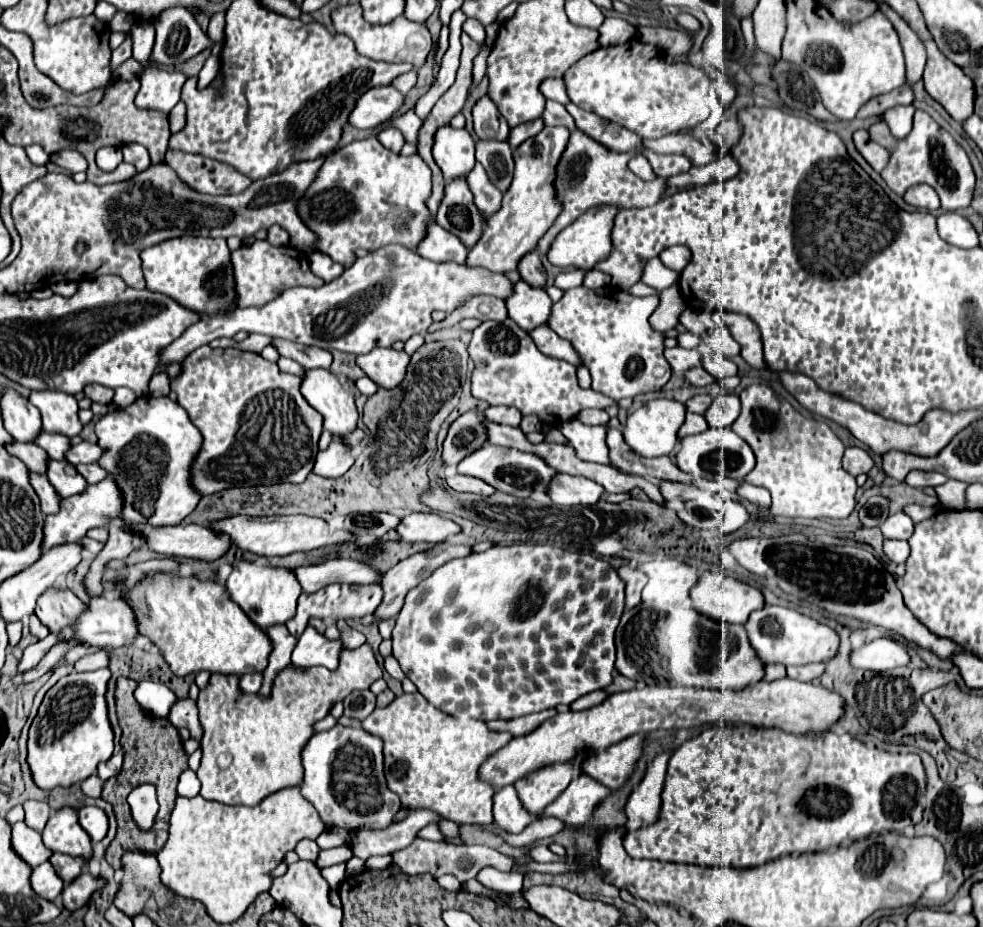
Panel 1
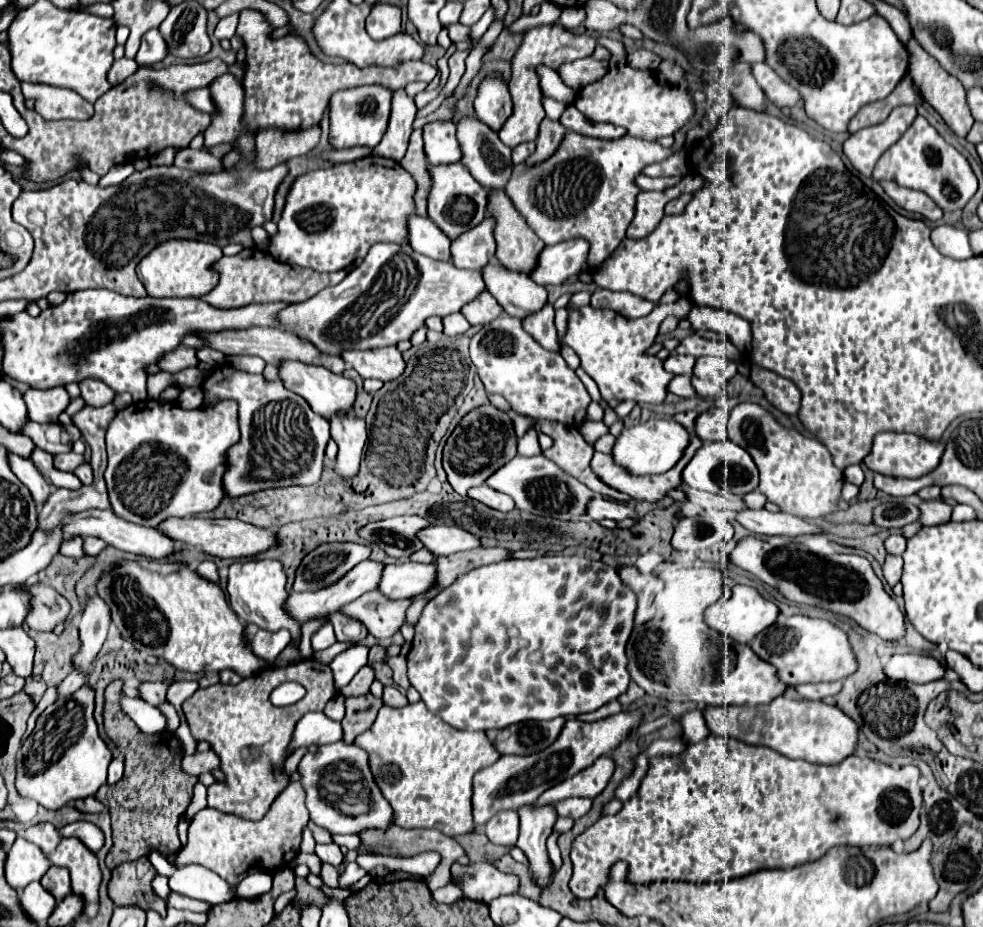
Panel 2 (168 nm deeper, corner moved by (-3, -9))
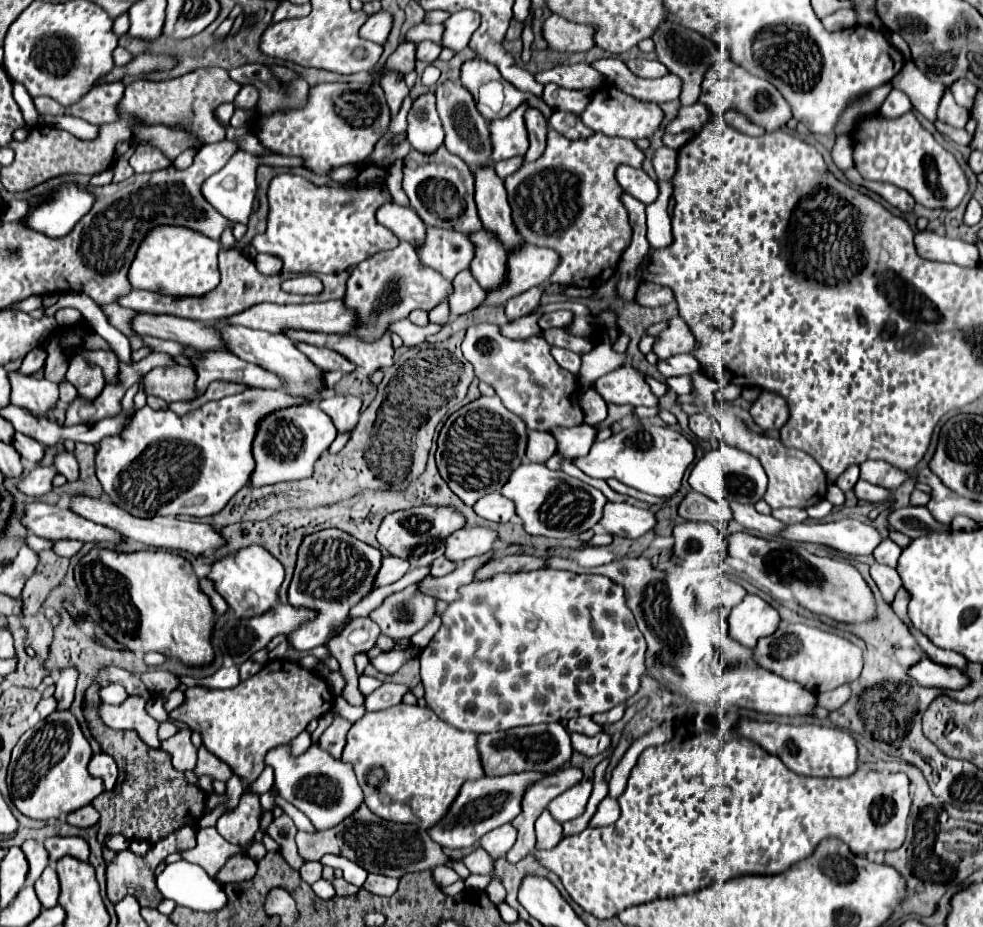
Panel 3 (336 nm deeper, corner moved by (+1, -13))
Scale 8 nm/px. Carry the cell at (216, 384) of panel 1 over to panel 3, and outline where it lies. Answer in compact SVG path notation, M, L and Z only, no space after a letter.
M316 403L292 405L292 407L278 409L274 413L268 413L258 423L256 437L252 443L252 455L256 461L256 467L250 475L250 485L264 487L280 481L298 481L298 479L312 477L314 463L318 461L320 453L330 447L334 439L336 439L336 427Z

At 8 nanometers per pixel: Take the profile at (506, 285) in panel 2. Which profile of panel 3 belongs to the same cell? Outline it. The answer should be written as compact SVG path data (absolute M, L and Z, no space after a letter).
M478 231L472 235L476 241L476 257L470 271L484 291L494 291L508 281L508 253L492 237L492 233Z

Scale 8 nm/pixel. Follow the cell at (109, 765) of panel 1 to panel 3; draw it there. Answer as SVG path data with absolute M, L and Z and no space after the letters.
M100 753L100 755L92 757L92 761L90 761L90 773L94 777L102 777L104 779L104 787L108 791L116 785L118 767L116 767L116 761L110 755L106 755L106 753Z

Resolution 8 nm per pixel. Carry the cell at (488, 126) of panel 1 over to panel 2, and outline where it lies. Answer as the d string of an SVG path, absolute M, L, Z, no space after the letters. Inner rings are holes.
M490 73L480 81L478 95L474 99L474 109L476 117L480 117L480 121L490 125L494 131L504 125L504 121L512 113L513 104L508 83L498 73ZM500 109L504 109L504 115L498 115Z

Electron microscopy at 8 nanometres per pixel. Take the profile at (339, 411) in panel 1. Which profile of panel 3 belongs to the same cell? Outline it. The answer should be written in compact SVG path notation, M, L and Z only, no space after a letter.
M212 323L214 327L220 329L228 349L236 355L240 355L244 361L254 363L270 373L274 373L276 377L280 377L282 387L288 395L292 397L304 397L308 403L318 403L322 399L322 393L326 391L326 383L324 383L324 373L312 365L312 361L308 361L308 357L304 357L294 343L290 341L290 337L286 335L276 335L276 333L268 333L268 331L256 331L250 327L242 327L242 325L224 325L224 323Z

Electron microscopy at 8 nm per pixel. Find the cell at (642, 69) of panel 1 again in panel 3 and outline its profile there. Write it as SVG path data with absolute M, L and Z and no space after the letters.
M602 83L594 91L590 103L586 105L586 109L582 111L580 117L582 117L584 125L588 125L594 131L600 131L604 135L614 135L614 137L618 135L618 137L636 141L636 139L642 139L642 137L650 137L650 135L654 135L658 131L658 127L664 121L664 111L656 103L640 101L640 99L620 91L616 85Z

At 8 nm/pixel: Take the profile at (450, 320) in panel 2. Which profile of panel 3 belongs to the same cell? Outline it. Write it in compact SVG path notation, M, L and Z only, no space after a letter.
M444 303L438 309L432 309L432 313L429 313L428 316L429 321L432 321L432 323L438 323L438 325L446 327L450 323L450 305Z

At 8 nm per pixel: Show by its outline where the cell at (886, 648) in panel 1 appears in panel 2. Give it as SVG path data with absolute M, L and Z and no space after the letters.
M924 653L894 655L884 671L894 681L912 681L912 683L930 683L946 675L946 667L934 657Z

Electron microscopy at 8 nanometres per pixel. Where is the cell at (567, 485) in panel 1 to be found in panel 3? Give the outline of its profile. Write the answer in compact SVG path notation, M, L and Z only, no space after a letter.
M606 503L600 527L618 537L642 537L656 525L654 515L648 509L638 509L628 503Z

